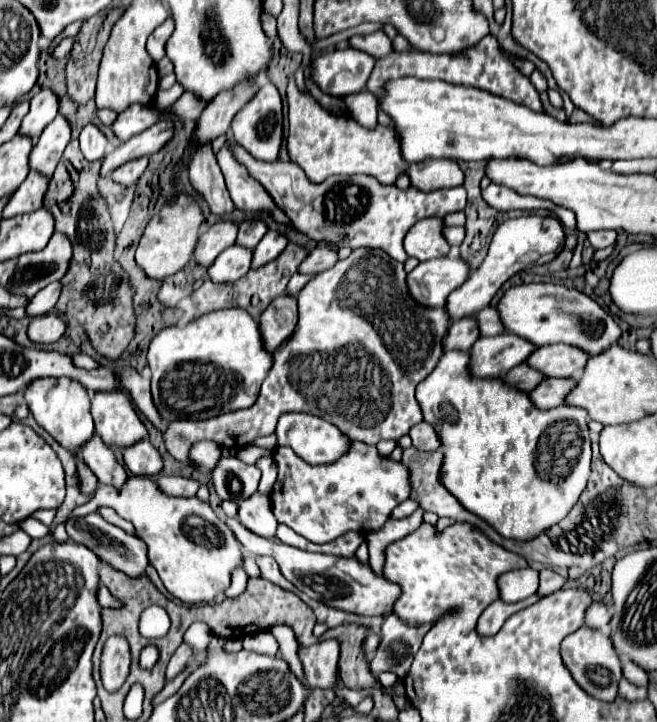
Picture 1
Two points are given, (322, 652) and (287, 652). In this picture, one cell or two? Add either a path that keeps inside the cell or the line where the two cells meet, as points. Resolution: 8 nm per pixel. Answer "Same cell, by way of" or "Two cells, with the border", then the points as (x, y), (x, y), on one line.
Two cells, with the border (299, 646), (296, 654), (299, 656), (306, 682)

